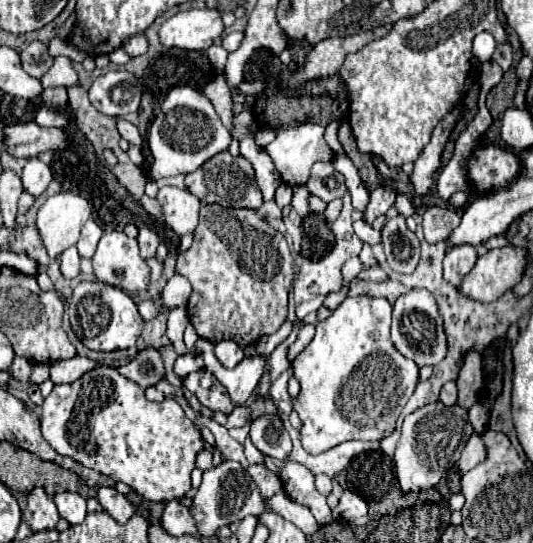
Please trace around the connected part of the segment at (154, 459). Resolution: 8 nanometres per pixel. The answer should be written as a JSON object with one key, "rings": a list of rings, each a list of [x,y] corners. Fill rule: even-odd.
{"rings":[[[105,366],[83,374],[71,384],[57,384],[53,388],[41,406],[41,432],[61,456],[69,456],[115,482],[129,484],[139,496],[151,502],[169,502],[185,496],[191,490],[191,472],[195,470],[197,454],[205,448],[201,430],[185,416],[173,398],[149,402],[135,382],[121,376],[115,368]]]}

